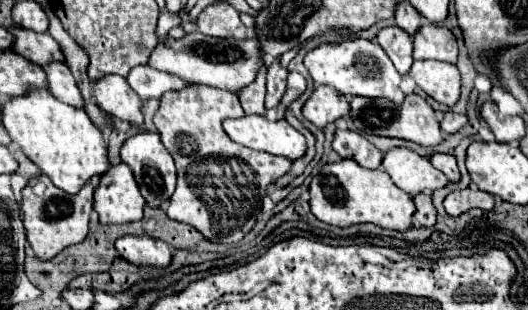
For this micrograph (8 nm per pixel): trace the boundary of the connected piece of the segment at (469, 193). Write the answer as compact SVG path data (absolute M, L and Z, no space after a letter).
M469 186L463 190L453 190L445 200L443 206L447 210L449 216L459 216L471 208L483 208L483 210L491 210L495 204L493 194L479 190L477 186Z

